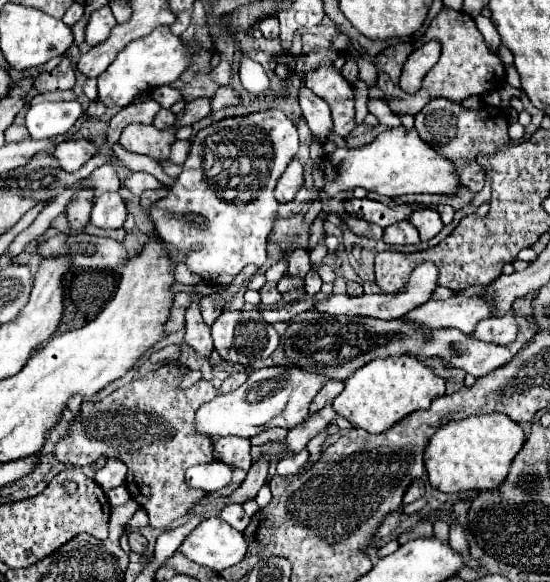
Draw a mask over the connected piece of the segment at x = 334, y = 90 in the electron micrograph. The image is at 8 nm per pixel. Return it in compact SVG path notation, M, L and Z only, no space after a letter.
M322 65L320 69L308 73L304 85L330 105L334 131L342 137L352 133L356 127L352 85L332 65Z

